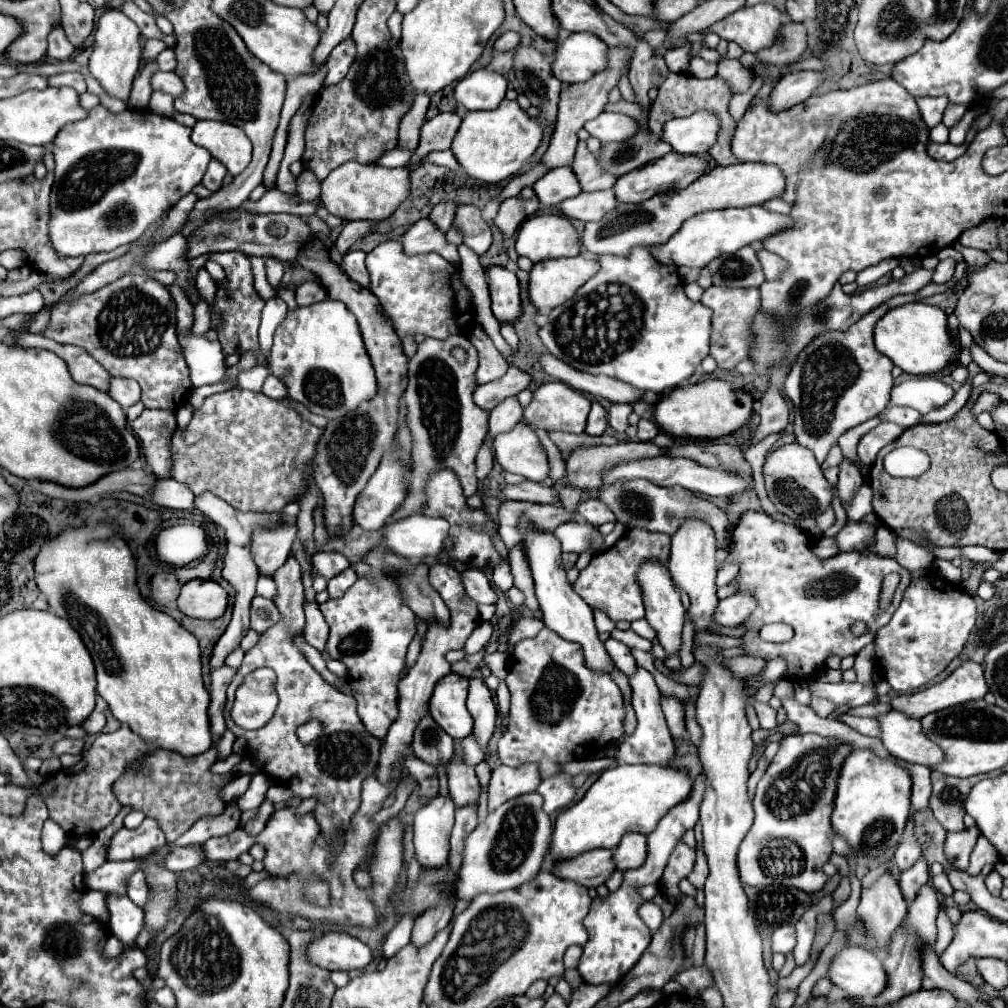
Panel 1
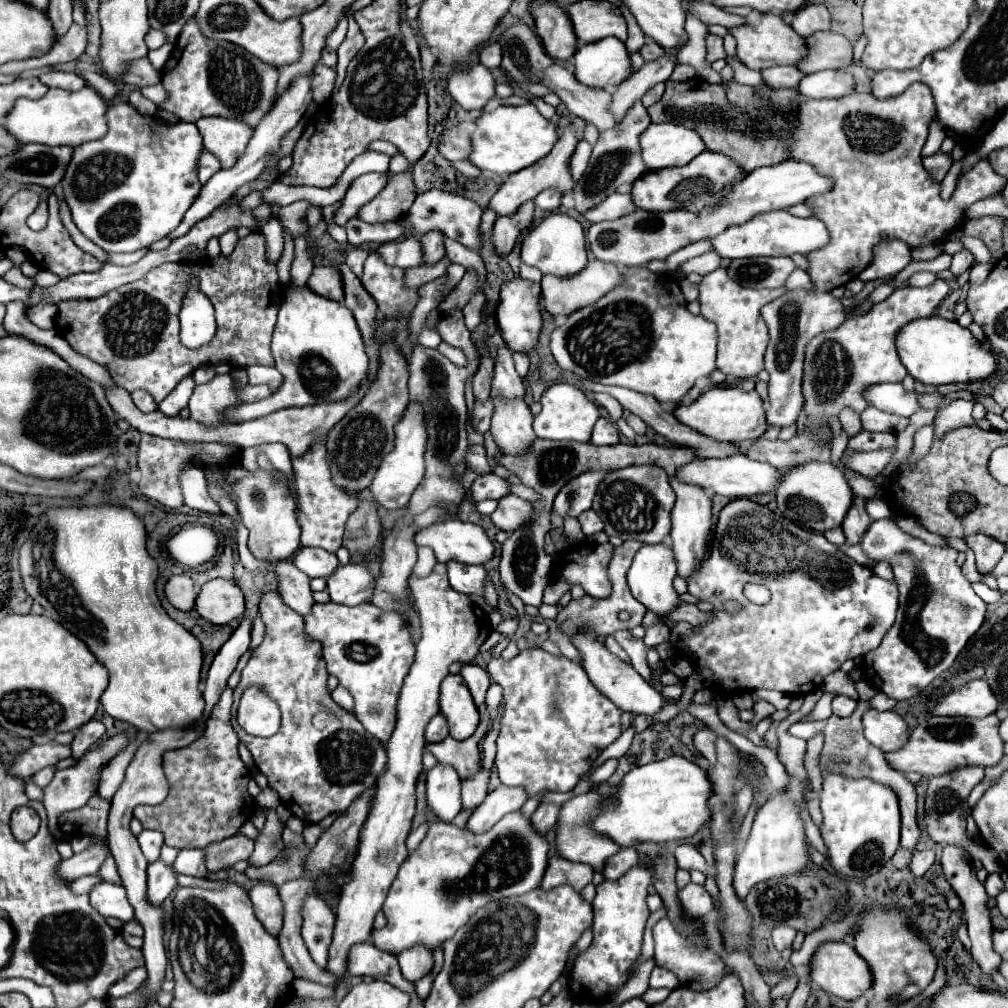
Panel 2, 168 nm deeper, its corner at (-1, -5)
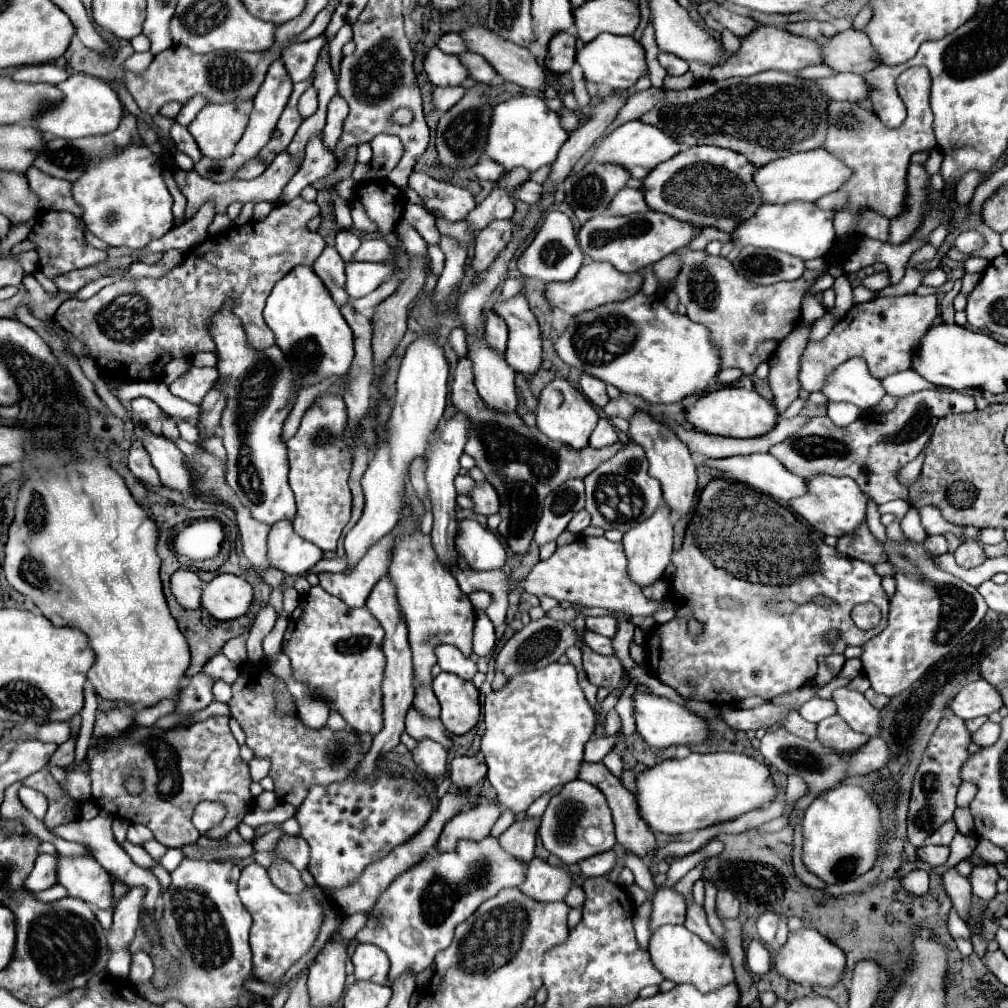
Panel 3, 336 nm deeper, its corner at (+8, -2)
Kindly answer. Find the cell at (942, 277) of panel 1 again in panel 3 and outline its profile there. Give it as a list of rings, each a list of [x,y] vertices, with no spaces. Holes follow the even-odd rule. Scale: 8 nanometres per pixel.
[[[965,231],[957,237],[955,241],[955,249],[961,253],[973,253],[975,249],[979,249],[983,245],[983,237],[977,231]]]

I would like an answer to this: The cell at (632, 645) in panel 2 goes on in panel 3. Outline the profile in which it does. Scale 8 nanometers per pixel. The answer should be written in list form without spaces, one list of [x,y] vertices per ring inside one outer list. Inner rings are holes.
[[[603,615],[603,617],[587,617],[585,619],[585,627],[589,631],[595,631],[595,633],[601,633],[605,637],[615,637],[617,635],[617,621],[609,615]]]

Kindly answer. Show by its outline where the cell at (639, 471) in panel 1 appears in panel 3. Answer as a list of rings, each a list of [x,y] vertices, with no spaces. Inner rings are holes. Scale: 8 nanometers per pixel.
[[[755,453],[755,455],[735,455],[735,457],[725,457],[725,459],[707,459],[705,465],[715,471],[715,475],[719,479],[729,479],[729,481],[737,481],[743,483],[747,487],[753,487],[759,493],[765,493],[773,499],[781,499],[781,501],[789,501],[793,497],[799,497],[801,493],[805,493],[805,479],[799,475],[789,473],[773,455],[769,453]]]

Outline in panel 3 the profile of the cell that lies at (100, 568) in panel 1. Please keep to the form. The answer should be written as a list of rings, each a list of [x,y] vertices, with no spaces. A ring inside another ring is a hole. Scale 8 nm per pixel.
[[[35,449],[35,459],[37,459],[37,471],[29,477],[29,481],[25,481],[19,489],[19,499],[17,499],[17,513],[13,519],[13,525],[9,527],[9,535],[7,535],[7,543],[5,543],[5,575],[7,581],[13,589],[17,589],[19,593],[27,595],[33,599],[33,603],[41,609],[41,613],[55,623],[57,627],[63,625],[73,625],[77,629],[81,629],[87,637],[89,643],[95,651],[95,665],[89,669],[87,679],[93,685],[95,693],[107,701],[115,701],[115,703],[127,703],[127,705],[143,705],[143,707],[153,707],[157,705],[161,699],[177,699],[179,691],[181,691],[181,679],[189,667],[189,647],[187,641],[183,637],[183,633],[179,631],[175,619],[169,613],[167,601],[163,597],[163,587],[161,587],[161,579],[159,579],[159,567],[161,567],[161,559],[157,557],[155,545],[157,545],[157,527],[155,523],[149,519],[149,515],[133,501],[129,489],[125,487],[125,481],[107,465],[105,457],[97,457],[93,461],[75,461],[69,465],[61,465],[57,453],[53,449]],[[29,557],[41,567],[41,569],[29,569]]]

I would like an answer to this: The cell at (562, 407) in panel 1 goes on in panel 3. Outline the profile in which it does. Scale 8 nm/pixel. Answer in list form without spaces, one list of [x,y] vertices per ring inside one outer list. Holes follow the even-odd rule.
[[[555,379],[541,391],[535,415],[537,415],[537,429],[541,433],[545,433],[553,441],[567,443],[573,449],[587,447],[589,435],[595,429],[595,423],[599,419],[599,415],[593,409],[593,405],[565,379]]]

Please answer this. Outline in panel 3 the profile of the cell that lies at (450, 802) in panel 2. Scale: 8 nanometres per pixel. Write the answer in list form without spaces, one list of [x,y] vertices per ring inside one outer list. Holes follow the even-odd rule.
[[[419,741],[413,751],[415,765],[431,779],[443,777],[447,773],[447,751],[435,741]]]

